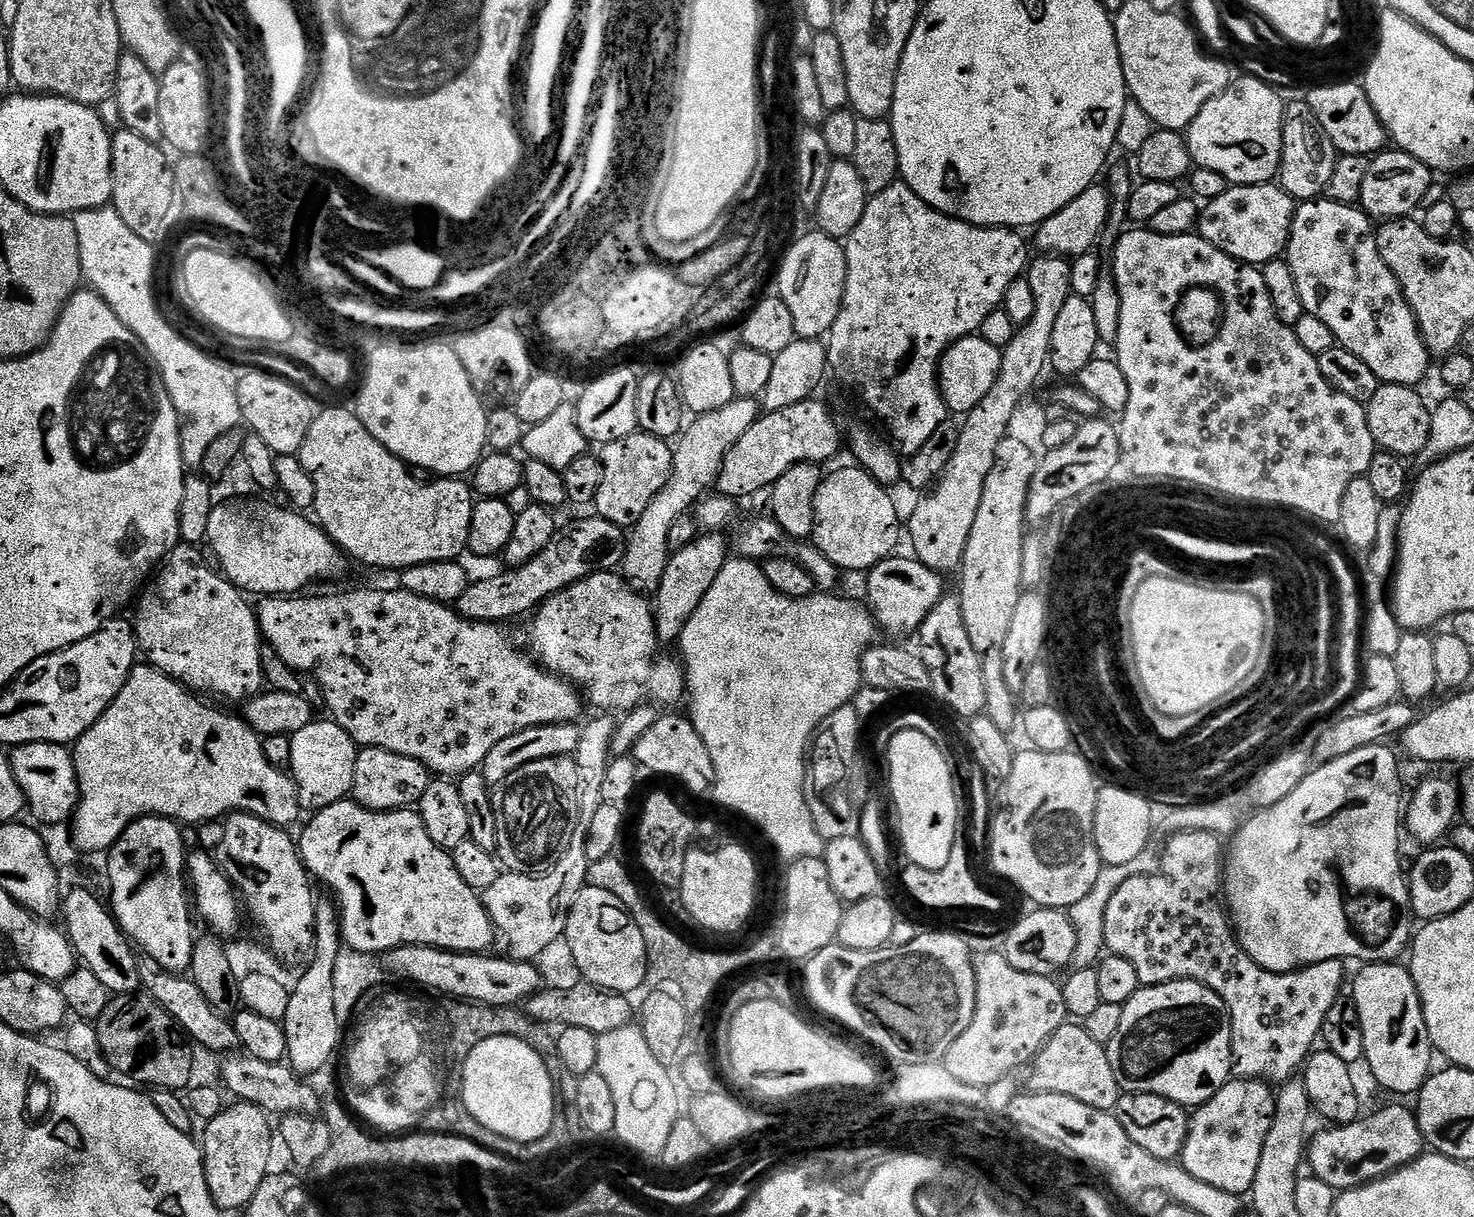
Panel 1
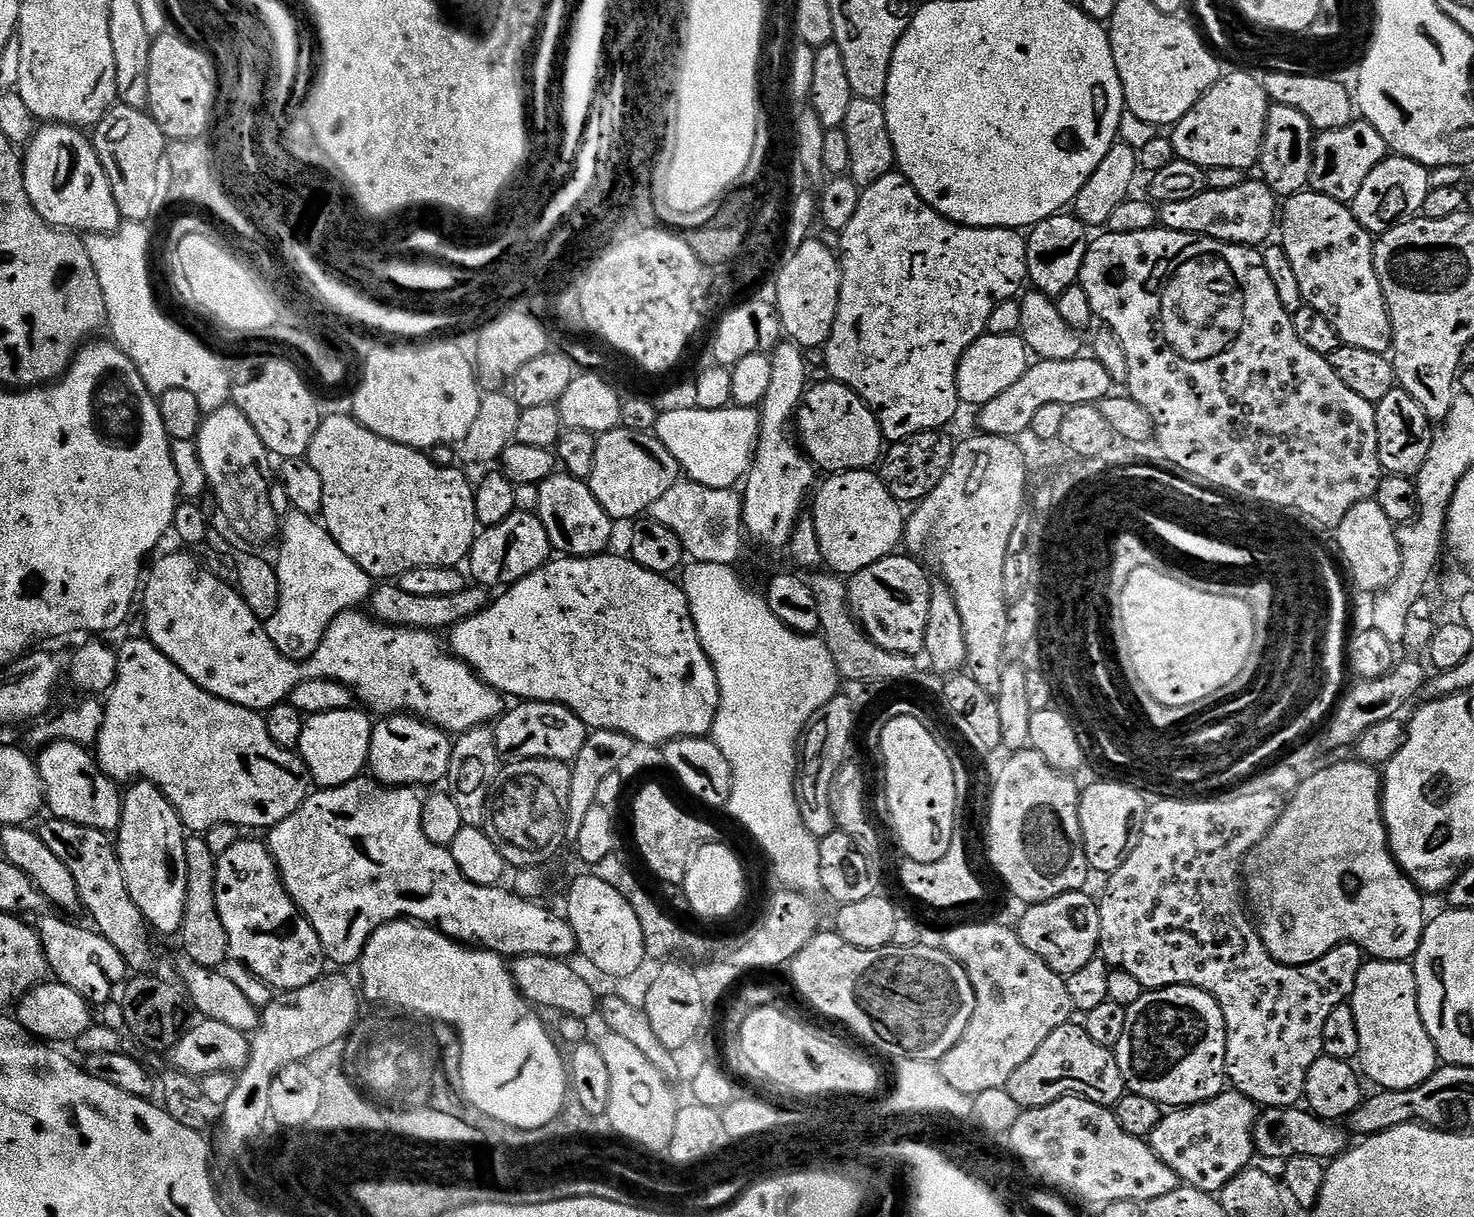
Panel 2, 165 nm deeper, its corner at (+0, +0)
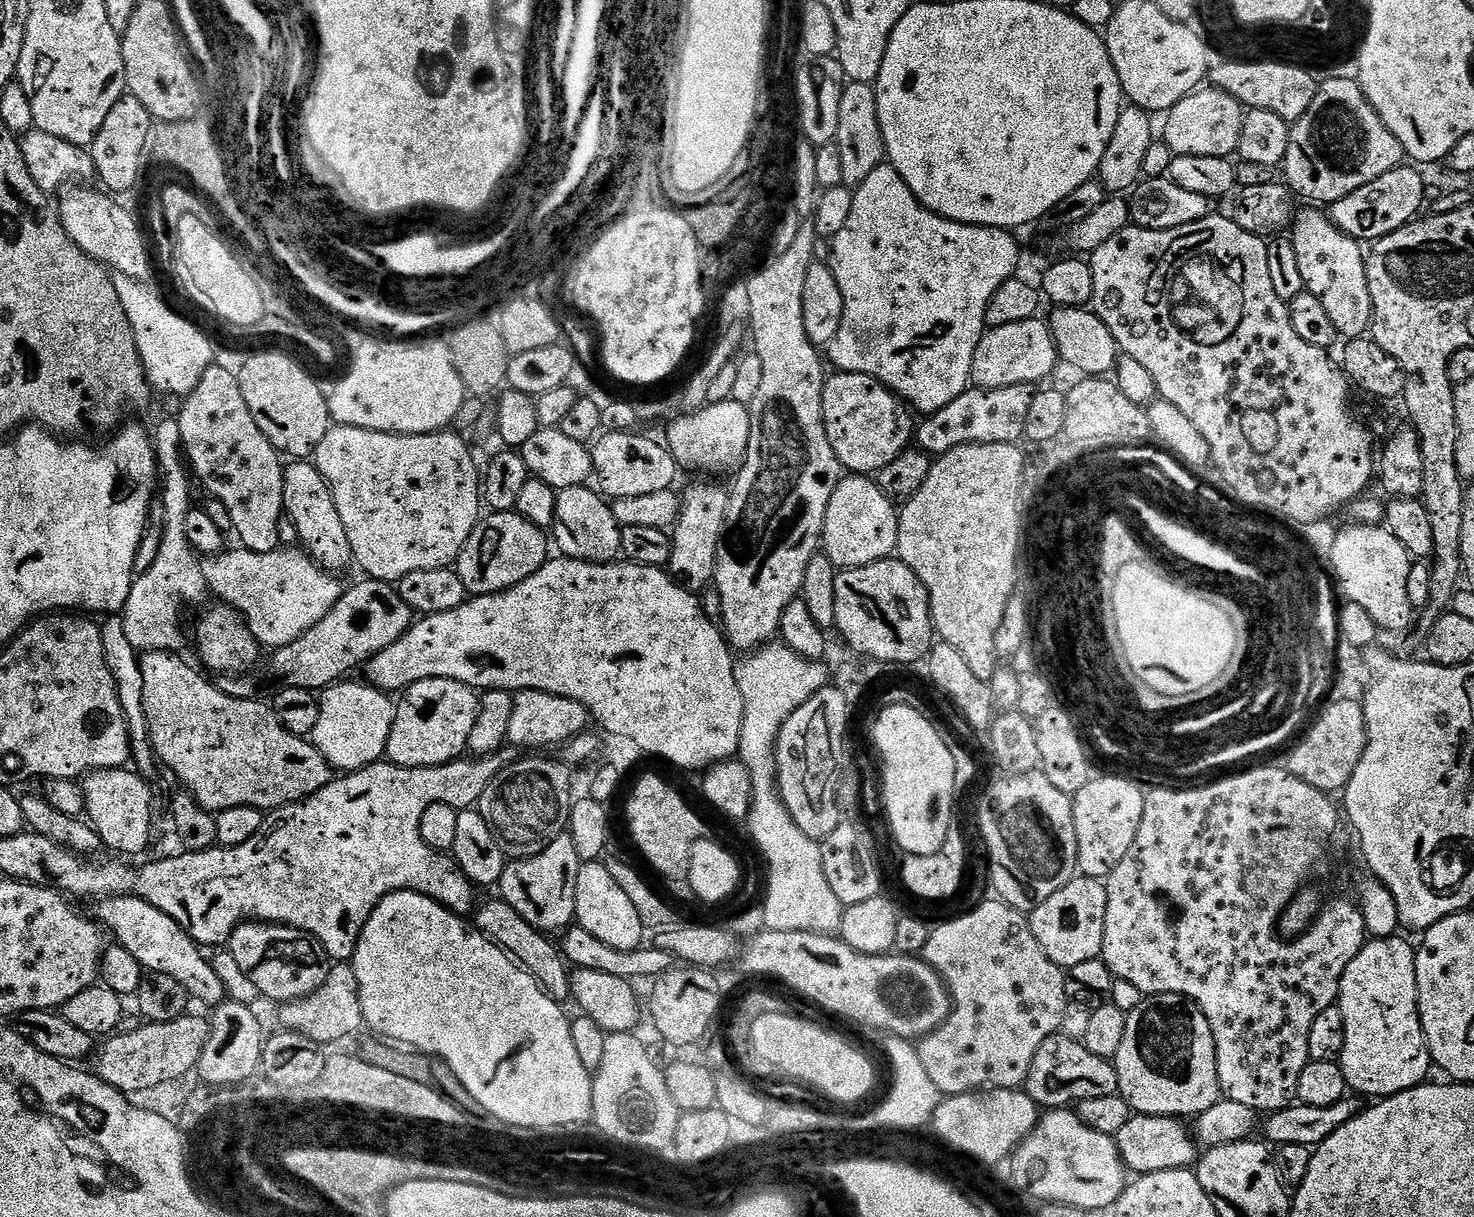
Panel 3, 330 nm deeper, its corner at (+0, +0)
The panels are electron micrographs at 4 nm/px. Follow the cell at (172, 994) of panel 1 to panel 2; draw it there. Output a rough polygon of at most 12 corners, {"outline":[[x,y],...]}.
{"outline":[[55,818],[40,837],[74,875],[81,907],[133,973],[150,926],[107,833]]}

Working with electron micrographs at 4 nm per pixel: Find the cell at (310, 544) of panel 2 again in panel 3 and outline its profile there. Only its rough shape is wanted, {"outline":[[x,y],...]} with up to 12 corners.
{"outline":[[292,546],[201,561],[261,647],[304,636],[344,586]]}

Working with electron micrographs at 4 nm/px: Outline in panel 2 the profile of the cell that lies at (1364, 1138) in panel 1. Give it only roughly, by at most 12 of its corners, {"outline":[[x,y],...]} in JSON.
{"outline":[[1303,1107],[1257,1115],[1256,1151],[1285,1162],[1331,1162],[1349,1147],[1343,1127]]}

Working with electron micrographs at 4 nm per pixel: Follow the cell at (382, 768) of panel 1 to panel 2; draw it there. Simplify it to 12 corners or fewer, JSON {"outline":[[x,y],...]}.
{"outline":[[397,714],[372,726],[367,771],[385,788],[447,781],[449,733]]}

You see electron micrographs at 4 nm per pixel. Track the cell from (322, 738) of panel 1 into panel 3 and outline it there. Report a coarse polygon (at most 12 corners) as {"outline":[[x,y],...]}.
{"outline":[[348,678],[323,689],[310,739],[347,774],[385,759],[397,705]]}

